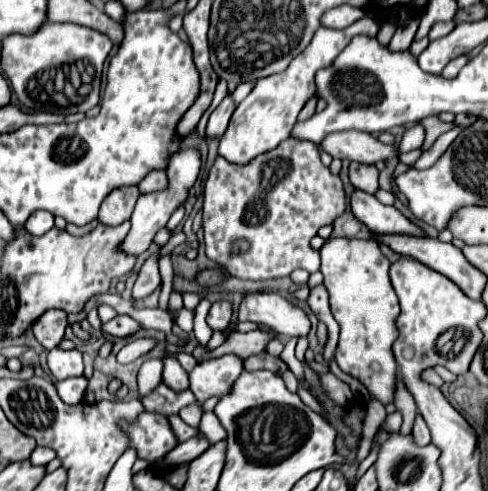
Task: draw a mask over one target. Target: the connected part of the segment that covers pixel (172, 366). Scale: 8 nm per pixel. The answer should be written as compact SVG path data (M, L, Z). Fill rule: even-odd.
M162 358L164 370L162 370L162 382L172 388L174 392L182 392L188 388L188 374L186 370L174 360L174 358Z

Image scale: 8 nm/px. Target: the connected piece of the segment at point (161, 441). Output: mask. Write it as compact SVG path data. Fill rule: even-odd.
M142 412L134 424L122 422L122 428L130 436L130 446L136 446L138 458L146 458L150 464L160 462L176 446L170 424L162 414Z

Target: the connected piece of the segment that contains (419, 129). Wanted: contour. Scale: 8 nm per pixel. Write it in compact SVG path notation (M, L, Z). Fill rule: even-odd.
M416 124L412 128L408 128L398 144L398 150L400 152L410 152L414 148L420 148L424 144L424 126L422 124Z

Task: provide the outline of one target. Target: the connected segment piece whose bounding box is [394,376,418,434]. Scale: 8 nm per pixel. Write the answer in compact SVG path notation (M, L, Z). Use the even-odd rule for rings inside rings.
M398 376L398 380L396 380L396 388L394 388L394 404L396 404L396 408L404 414L402 434L410 434L412 422L414 422L414 418L416 418L418 408L416 408L416 404L414 404L414 398L408 394L408 390L406 390L406 386L404 386L404 382L402 382L400 376Z

